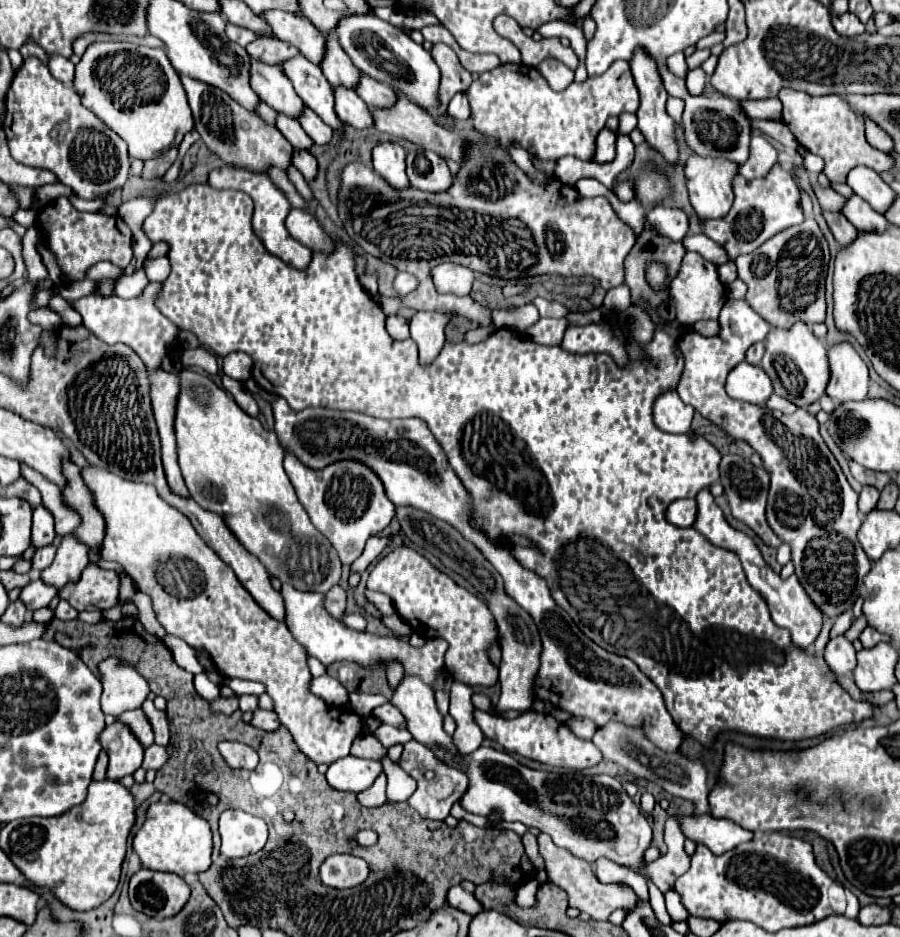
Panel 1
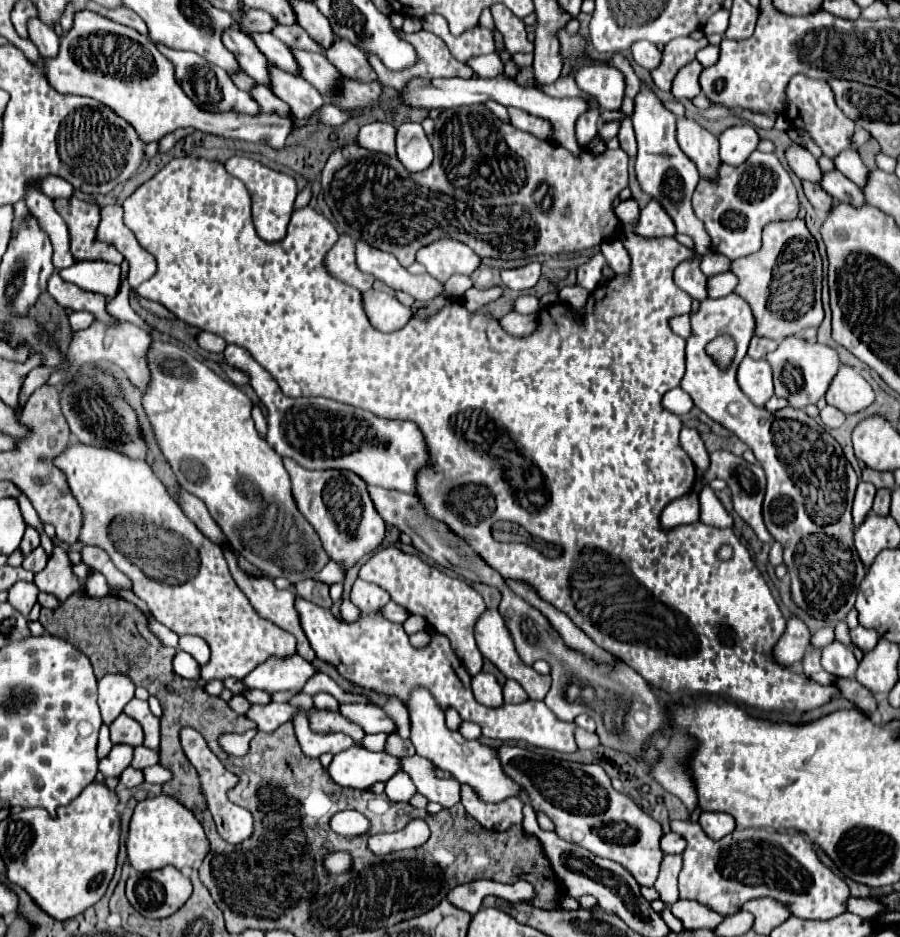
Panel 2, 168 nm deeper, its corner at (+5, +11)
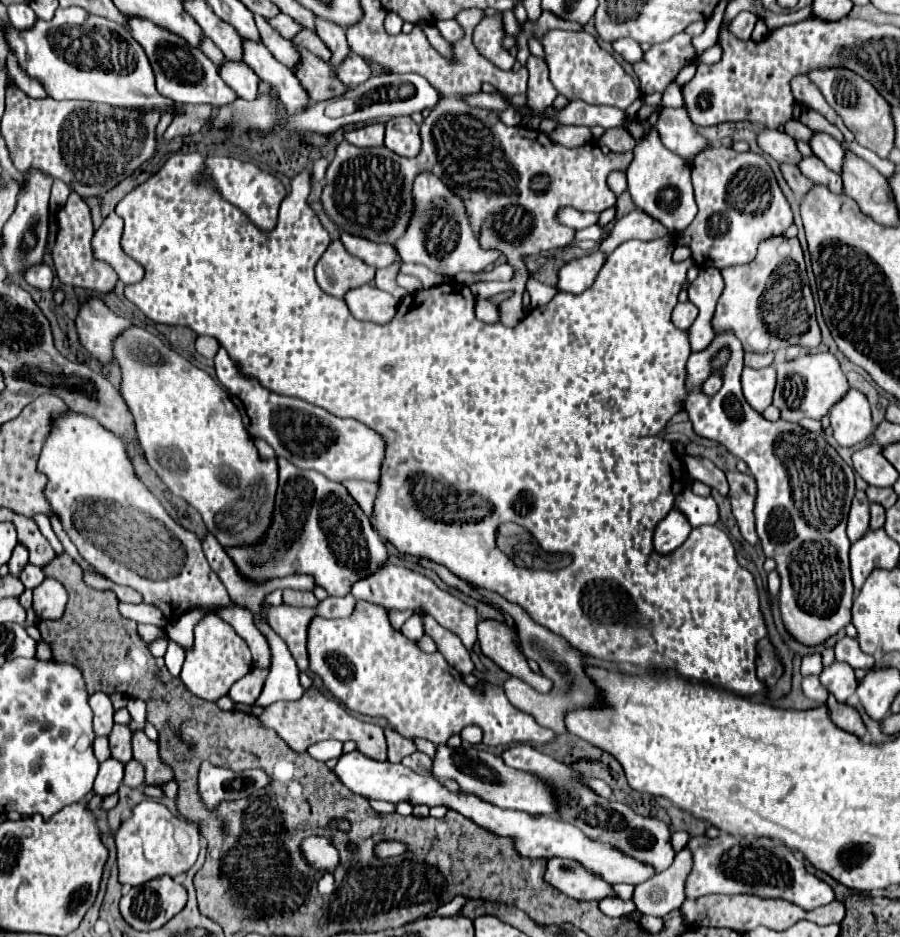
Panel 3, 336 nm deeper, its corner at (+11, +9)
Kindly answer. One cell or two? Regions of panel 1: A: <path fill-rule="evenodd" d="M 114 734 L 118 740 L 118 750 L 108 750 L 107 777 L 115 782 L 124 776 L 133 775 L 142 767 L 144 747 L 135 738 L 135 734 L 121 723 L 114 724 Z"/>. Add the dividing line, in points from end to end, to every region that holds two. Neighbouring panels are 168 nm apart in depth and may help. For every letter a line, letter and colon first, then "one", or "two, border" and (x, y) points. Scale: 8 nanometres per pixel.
A: one

